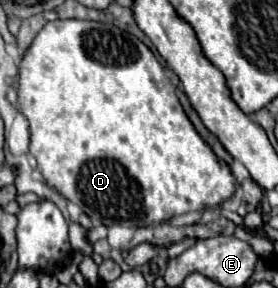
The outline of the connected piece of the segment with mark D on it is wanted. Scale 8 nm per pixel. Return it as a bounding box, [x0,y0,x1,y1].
[17,21,239,225]

